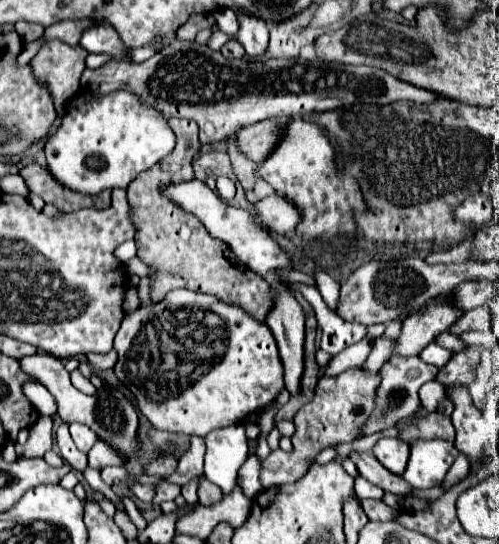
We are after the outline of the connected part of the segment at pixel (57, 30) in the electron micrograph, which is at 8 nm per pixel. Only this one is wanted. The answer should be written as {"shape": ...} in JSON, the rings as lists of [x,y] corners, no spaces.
{"shape":[[[66,20],[66,22],[56,22],[52,26],[46,28],[44,36],[46,40],[54,40],[54,38],[62,38],[62,42],[66,44],[78,44],[80,36],[86,28],[90,28],[94,22],[90,20]]]}

